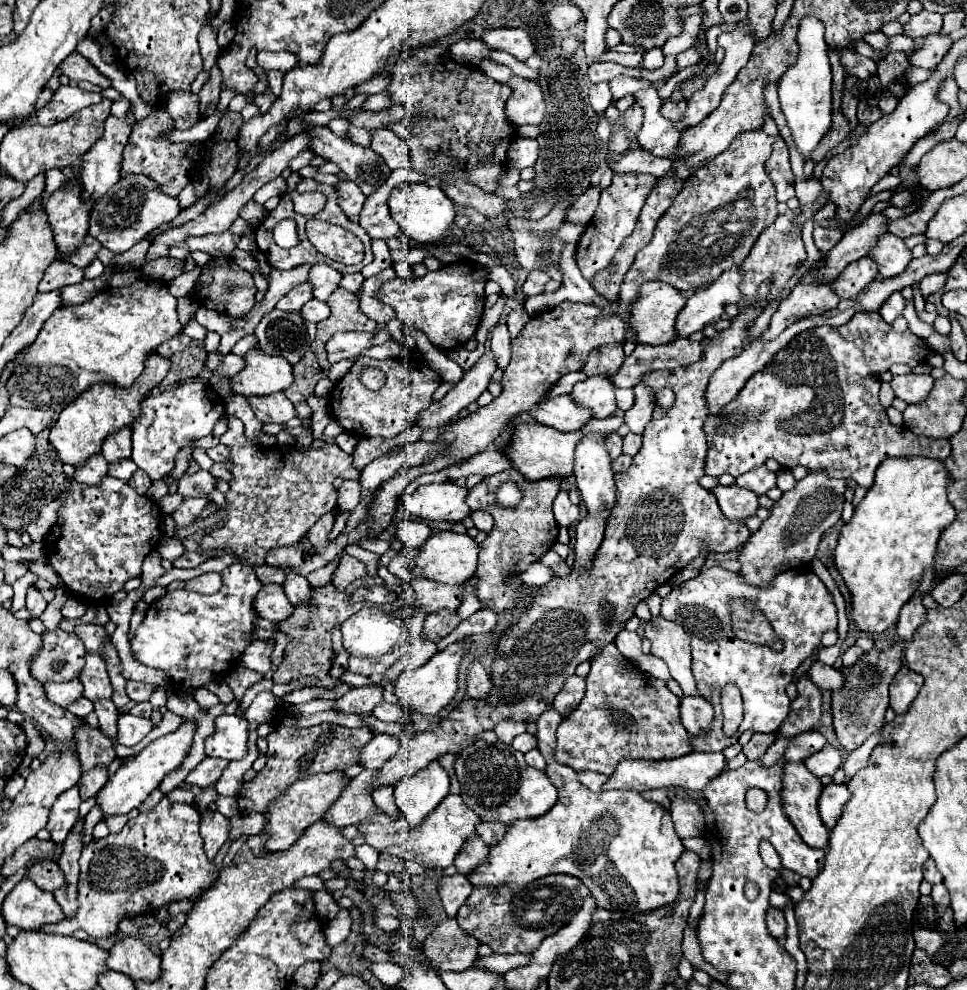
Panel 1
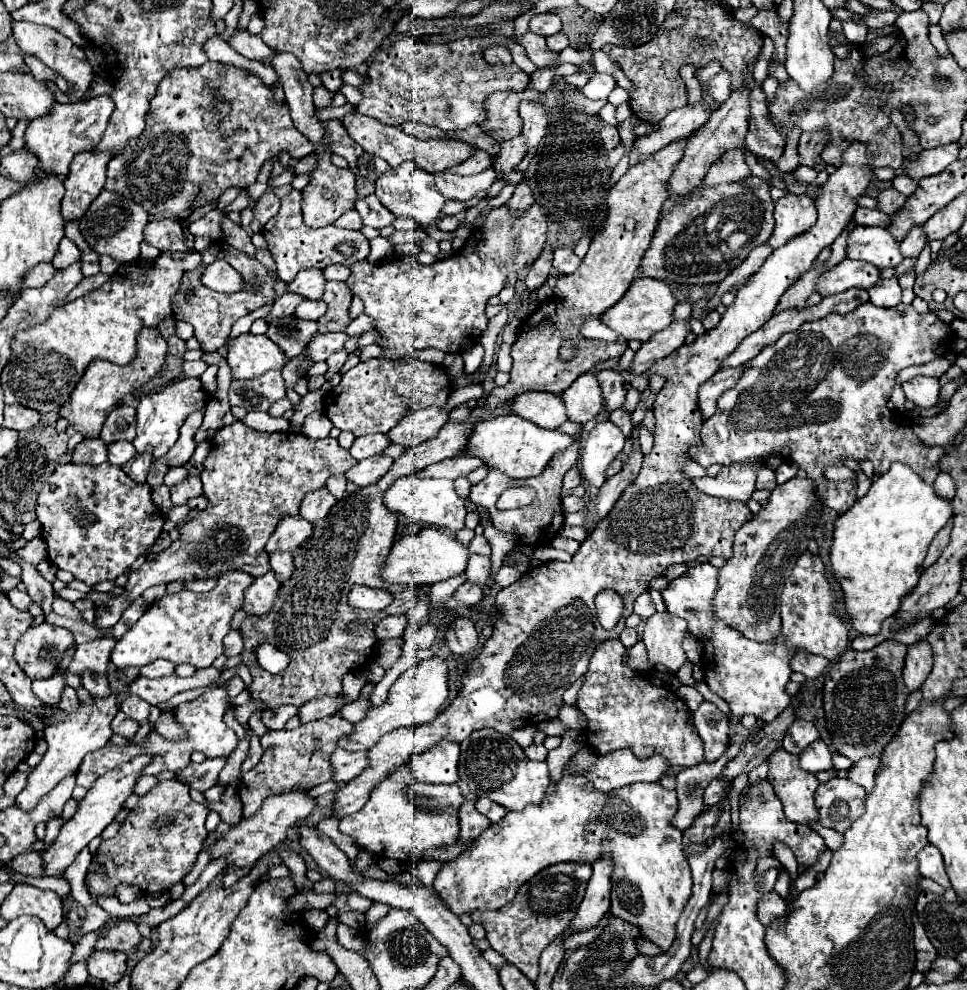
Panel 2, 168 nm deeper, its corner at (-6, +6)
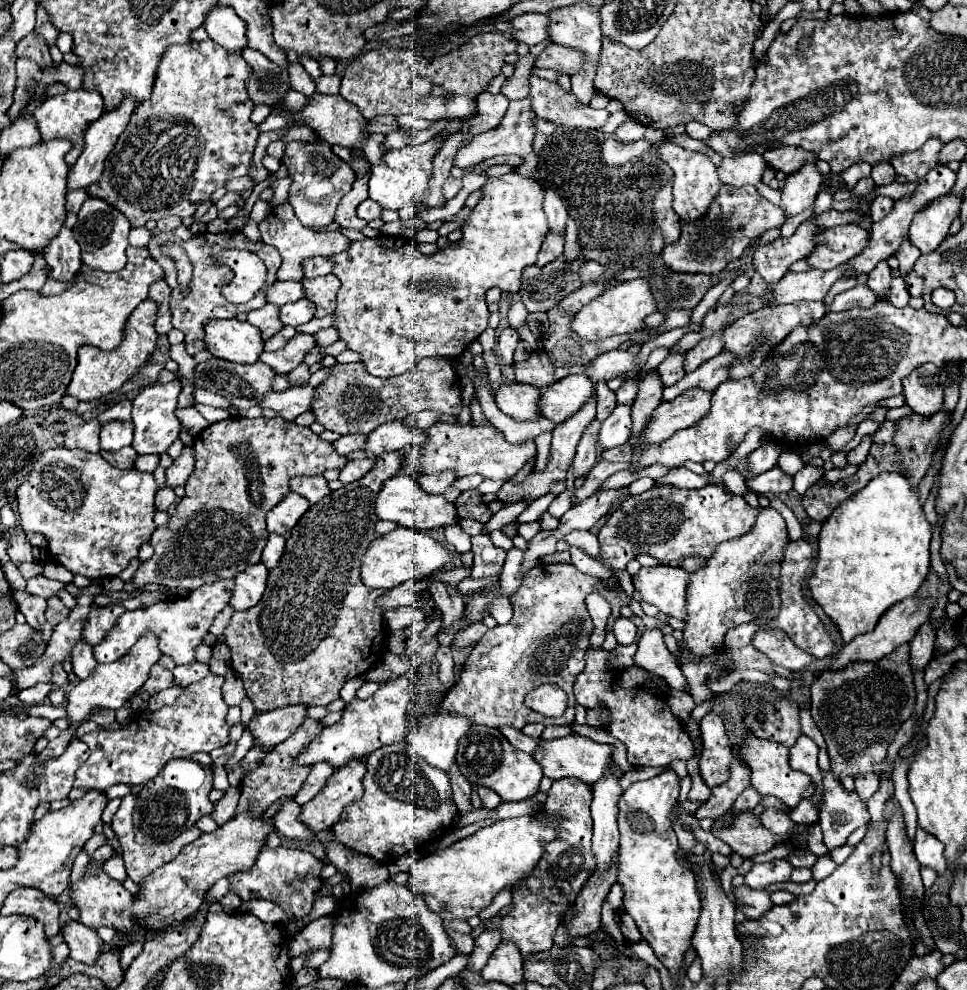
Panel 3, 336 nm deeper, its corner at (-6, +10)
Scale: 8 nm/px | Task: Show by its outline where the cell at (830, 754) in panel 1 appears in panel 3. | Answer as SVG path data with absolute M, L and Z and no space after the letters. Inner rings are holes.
M801 735L789 751L789 763L793 769L807 773L813 779L813 783L821 787L823 775L821 775L821 769L817 767L817 753L819 753L819 747L815 745L815 741L809 739L807 735Z

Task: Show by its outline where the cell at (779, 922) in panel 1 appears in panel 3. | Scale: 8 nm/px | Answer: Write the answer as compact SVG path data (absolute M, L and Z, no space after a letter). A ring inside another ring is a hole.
M741 885L735 889L735 897L737 903L743 903L743 911L749 919L757 919L769 909L773 909L773 901L767 891L757 891L757 889L749 889L747 885Z

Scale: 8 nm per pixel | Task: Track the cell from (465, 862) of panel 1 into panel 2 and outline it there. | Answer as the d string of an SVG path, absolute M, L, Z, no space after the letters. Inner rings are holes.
M465 799L461 803L461 809L459 809L459 827L461 827L459 839L461 841L471 841L471 839L479 837L489 825L491 825L491 821L487 821L487 817L477 813L475 801Z

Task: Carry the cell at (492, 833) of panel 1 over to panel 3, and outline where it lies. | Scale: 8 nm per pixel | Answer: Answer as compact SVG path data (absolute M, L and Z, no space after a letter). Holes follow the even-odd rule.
M477 787L477 793L479 793L485 809L495 809L501 803L501 797L495 791L487 789L487 787Z

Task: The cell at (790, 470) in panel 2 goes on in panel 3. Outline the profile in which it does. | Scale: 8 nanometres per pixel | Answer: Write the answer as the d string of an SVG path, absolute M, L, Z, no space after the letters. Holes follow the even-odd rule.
M783 452L778 458L778 466L790 476L794 476L805 465L801 456L797 453Z

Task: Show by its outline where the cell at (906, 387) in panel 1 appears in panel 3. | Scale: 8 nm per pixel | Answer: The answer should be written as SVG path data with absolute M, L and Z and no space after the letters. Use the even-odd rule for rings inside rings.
M927 363L903 379L903 395L905 403L919 415L933 415L941 411L943 403L943 385L941 385L941 371Z

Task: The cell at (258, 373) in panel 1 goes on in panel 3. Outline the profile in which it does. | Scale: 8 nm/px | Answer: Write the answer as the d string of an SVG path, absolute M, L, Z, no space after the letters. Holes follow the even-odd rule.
M213 319L205 323L205 345L213 357L233 363L255 363L263 353L261 331L237 319Z

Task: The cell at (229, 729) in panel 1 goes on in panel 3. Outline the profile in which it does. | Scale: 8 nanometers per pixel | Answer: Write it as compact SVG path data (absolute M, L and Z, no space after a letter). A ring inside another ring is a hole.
M207 675L205 679L189 685L185 693L173 703L159 711L143 711L125 725L121 731L105 729L91 731L81 739L89 745L91 755L85 765L75 773L75 787L107 789L117 783L141 785L163 769L171 759L185 759L195 751L213 751L229 743L230 727L227 725L227 703L223 699L221 687L225 677Z

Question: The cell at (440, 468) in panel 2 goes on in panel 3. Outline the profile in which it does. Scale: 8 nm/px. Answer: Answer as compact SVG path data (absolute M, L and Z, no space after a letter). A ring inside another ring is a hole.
M445 469L443 473L433 473L433 475L419 473L417 481L427 493L443 493L443 489L447 489L455 481L455 473L451 473L451 469Z

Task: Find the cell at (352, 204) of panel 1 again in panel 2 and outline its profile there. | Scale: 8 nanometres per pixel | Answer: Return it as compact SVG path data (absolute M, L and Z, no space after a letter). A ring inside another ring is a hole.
M321 151L317 153L317 163L309 171L309 183L303 187L303 223L307 227L327 227L345 211L355 207L355 175L349 169L339 169L331 163L331 157ZM323 207L323 211L321 211Z

